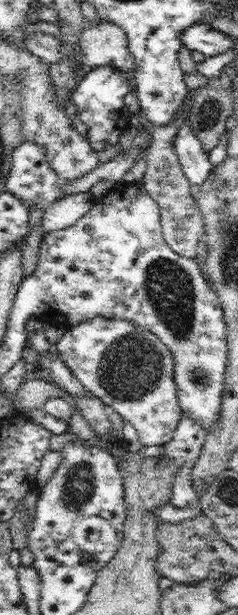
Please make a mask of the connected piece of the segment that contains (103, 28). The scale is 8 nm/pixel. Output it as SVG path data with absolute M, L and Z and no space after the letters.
M99 20L95 25L87 24L80 39L81 55L77 64L81 76L95 67L110 65L122 71L130 85L135 85L135 60L127 48L127 34L122 27Z

